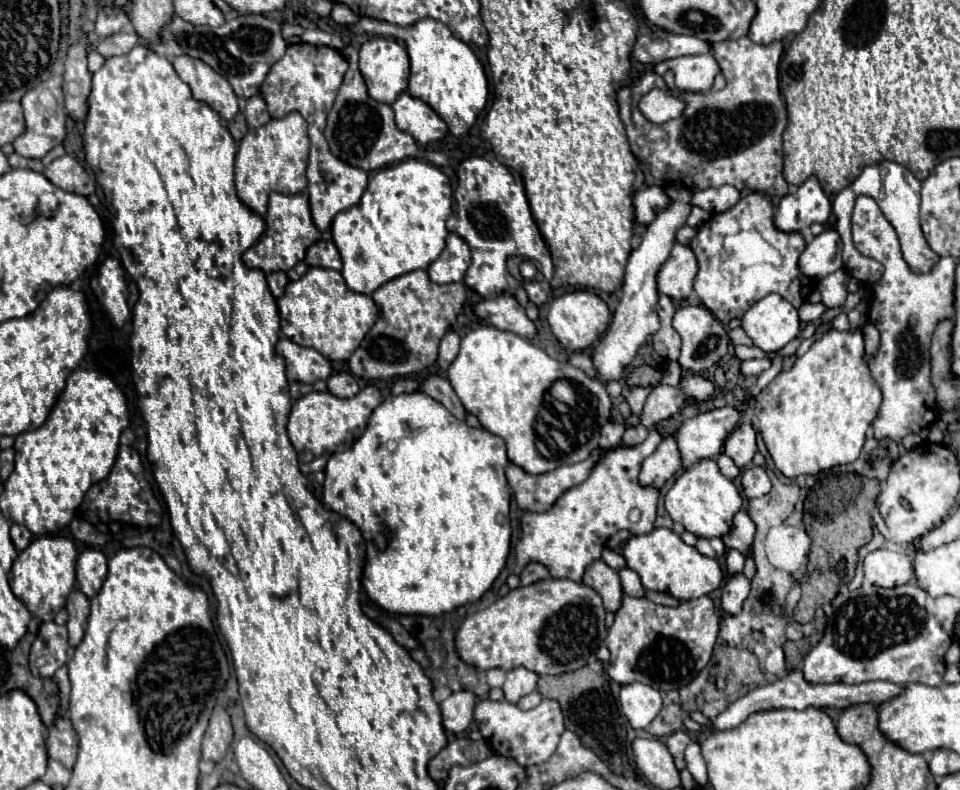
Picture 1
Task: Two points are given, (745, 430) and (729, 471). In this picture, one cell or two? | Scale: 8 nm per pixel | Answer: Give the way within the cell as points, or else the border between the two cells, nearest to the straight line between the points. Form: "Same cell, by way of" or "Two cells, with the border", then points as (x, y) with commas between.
Two cells, with the border (723, 452), (728, 457), (731, 457), (731, 460), (734, 460), (734, 463), (739, 468), (742, 469)

